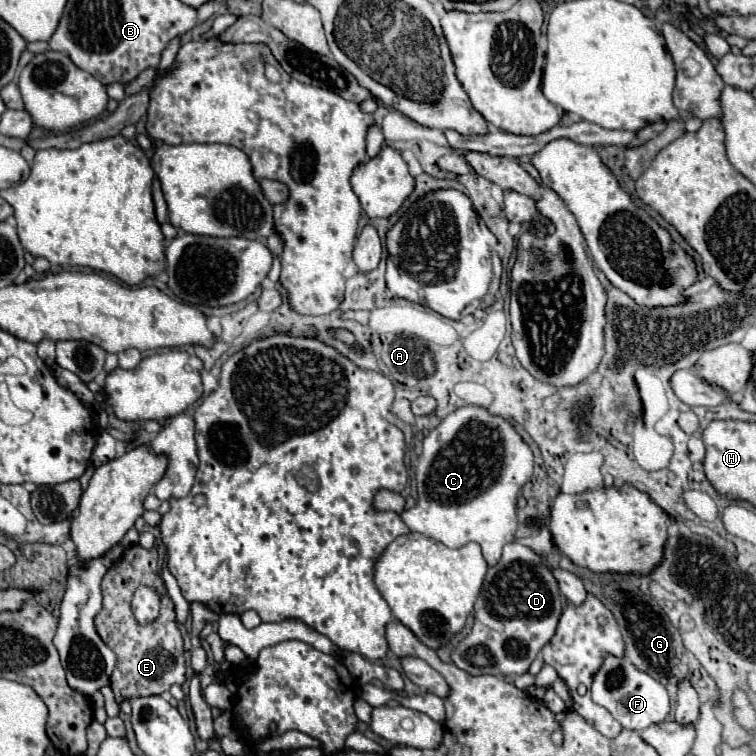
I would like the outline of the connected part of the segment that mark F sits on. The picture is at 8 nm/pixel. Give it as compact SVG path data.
M610 654L602 656L602 666L592 676L590 696L596 704L604 706L622 724L620 734L624 730L634 730L640 734L650 724L664 722L670 712L670 696L658 680L638 670L628 658L618 658Z

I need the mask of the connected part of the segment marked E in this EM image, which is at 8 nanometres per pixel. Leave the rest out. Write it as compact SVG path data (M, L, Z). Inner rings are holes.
M140 544L126 548L122 558L106 572L102 580L102 596L104 596L104 606L96 614L94 624L104 644L112 648L114 654L118 656L118 664L110 678L116 702L136 696L162 694L172 684L182 684L186 680L182 634L174 618L174 604L166 592L164 580L158 574L158 550L156 548L146 550ZM138 586L150 586L160 596L160 614L154 622L146 626L140 626L130 610L130 600Z

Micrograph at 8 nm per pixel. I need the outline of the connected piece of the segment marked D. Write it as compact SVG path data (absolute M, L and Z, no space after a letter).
M510 542L504 546L498 564L486 572L474 606L474 628L452 652L452 662L474 676L520 676L528 672L528 666L540 654L542 646L554 636L562 610L564 600L552 566L532 548Z

